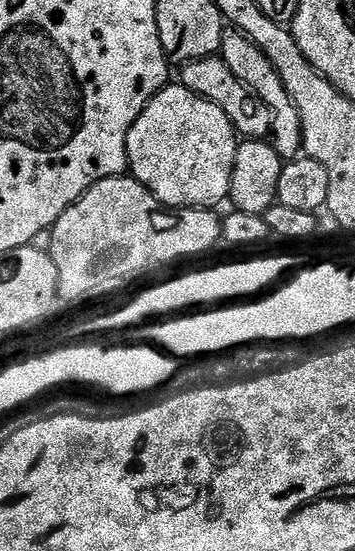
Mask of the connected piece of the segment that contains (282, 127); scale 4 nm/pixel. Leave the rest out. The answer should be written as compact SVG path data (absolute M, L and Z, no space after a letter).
M233 28L223 29L220 57L236 75L236 80L240 80L240 84L244 84L252 93L260 96L260 100L264 100L264 104L268 104L268 108L272 112L272 128L268 135L270 145L276 148L276 152L284 160L299 157L303 153L300 112L296 112L296 108L284 88L284 80L280 80L280 72L276 72L276 68L272 68L272 60L268 60L268 56L264 56L264 52L260 52L260 48L252 39L246 37L242 31Z

